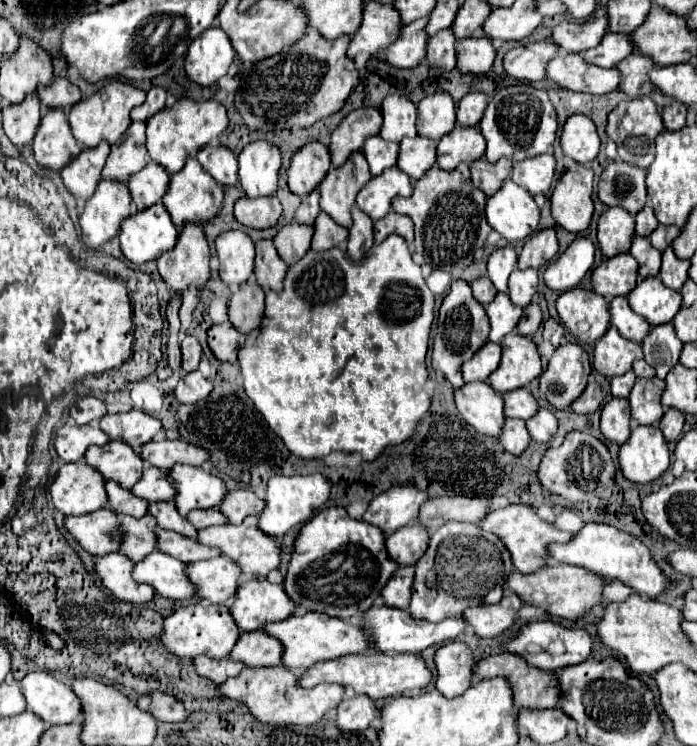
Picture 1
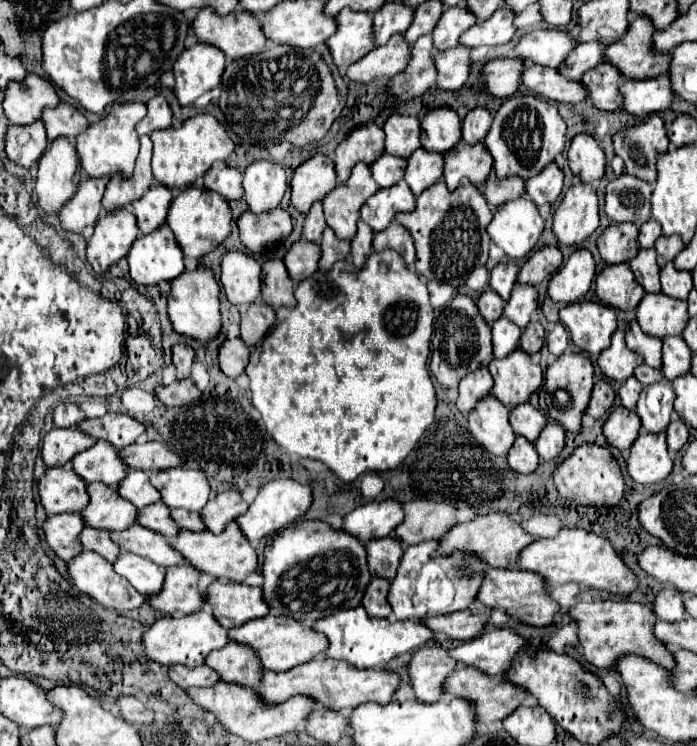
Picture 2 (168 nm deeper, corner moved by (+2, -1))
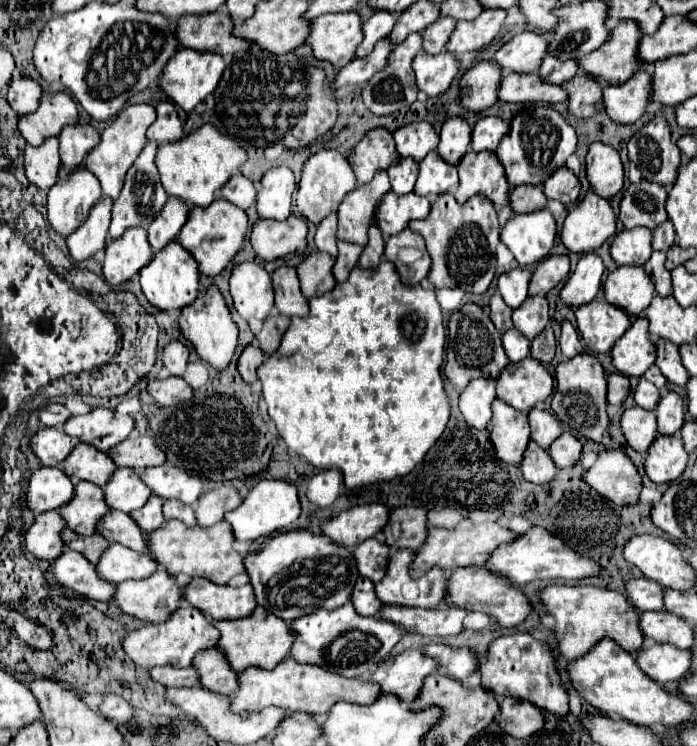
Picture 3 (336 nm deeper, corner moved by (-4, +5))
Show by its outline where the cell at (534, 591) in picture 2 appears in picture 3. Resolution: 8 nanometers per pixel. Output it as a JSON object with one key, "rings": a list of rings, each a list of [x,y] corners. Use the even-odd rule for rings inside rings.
{"rings":[[[484,567],[454,569],[454,573],[448,577],[448,581],[450,581],[450,597],[446,597],[446,605],[462,607],[462,609],[468,609],[468,611],[488,613],[502,627],[520,625],[528,617],[528,613],[532,611],[532,607],[528,605],[528,599],[524,597],[524,593],[520,589],[512,587],[506,579],[502,581],[502,577],[496,577],[494,573],[490,573]]]}

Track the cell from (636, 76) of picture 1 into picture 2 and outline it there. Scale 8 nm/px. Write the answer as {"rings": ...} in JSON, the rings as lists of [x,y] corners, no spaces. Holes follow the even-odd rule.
{"rings":[[[600,63],[598,67],[594,67],[592,71],[584,73],[582,81],[588,87],[590,95],[588,99],[602,111],[614,111],[622,105],[624,99],[620,99],[620,91],[618,91],[618,81],[622,79],[622,75],[616,71],[616,67],[612,67],[610,63]]]}

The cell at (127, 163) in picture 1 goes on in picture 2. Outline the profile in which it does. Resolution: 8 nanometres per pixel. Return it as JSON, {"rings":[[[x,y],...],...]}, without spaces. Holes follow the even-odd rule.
{"rings":[[[148,135],[140,137],[140,153],[136,159],[134,175],[132,179],[110,179],[102,197],[102,205],[106,211],[128,207],[132,201],[140,199],[148,187],[152,185],[152,171],[150,171],[150,159],[152,159],[152,141]]]}

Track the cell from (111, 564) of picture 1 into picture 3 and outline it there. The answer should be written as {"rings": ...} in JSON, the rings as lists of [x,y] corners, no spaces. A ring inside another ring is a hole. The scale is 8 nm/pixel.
{"rings":[[[62,549],[62,555],[52,563],[54,585],[64,587],[72,597],[110,601],[114,595],[114,585],[102,581],[96,575],[96,569],[86,557],[70,549]]]}

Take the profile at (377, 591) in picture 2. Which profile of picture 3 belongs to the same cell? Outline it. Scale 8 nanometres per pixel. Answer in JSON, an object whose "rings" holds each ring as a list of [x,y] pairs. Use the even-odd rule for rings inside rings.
{"rings":[[[360,577],[354,583],[354,593],[350,595],[350,601],[358,615],[376,615],[382,607],[382,603],[378,601],[378,597],[374,593],[372,581],[368,581],[366,577]]]}

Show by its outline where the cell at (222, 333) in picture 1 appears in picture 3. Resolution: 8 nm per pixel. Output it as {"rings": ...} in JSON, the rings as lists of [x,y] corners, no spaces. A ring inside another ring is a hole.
{"rings":[[[250,345],[242,351],[242,355],[238,359],[238,371],[246,383],[254,383],[258,379],[256,369],[262,365],[262,361],[264,361],[264,353],[260,347]]]}

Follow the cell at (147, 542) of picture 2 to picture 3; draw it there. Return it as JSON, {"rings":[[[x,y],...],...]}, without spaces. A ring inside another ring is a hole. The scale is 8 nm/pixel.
{"rings":[[[108,511],[96,529],[108,543],[120,543],[138,553],[146,553],[146,533],[138,529],[130,515],[122,511]]]}

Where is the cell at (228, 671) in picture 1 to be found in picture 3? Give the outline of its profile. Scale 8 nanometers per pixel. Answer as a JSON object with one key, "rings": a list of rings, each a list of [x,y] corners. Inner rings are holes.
{"rings":[[[154,667],[150,677],[164,687],[194,687],[198,681],[196,669],[174,669],[174,667]]]}

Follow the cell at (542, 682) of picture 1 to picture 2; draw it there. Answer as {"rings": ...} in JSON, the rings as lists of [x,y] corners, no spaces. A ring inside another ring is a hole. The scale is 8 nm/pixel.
{"rings":[[[456,667],[454,673],[446,679],[446,691],[456,695],[456,697],[464,697],[476,703],[476,717],[480,723],[490,723],[490,721],[498,721],[498,719],[506,719],[512,711],[516,711],[516,707],[522,705],[524,697],[528,695],[524,689],[520,689],[520,685],[514,685],[512,681],[504,679],[502,675],[484,675],[482,671],[476,671],[474,667]]]}

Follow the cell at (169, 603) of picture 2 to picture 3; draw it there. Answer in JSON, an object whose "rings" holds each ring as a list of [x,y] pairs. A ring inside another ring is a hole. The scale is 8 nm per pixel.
{"rings":[[[164,569],[142,581],[118,583],[112,599],[122,613],[148,623],[166,621],[180,601],[182,587]]]}

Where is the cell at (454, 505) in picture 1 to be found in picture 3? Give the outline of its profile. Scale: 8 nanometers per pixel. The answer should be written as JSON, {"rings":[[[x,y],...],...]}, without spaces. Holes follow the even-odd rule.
{"rings":[[[398,507],[382,529],[384,541],[392,549],[418,549],[426,541],[426,509]]]}

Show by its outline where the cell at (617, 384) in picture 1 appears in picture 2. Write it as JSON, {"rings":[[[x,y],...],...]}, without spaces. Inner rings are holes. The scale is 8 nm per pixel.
{"rings":[[[628,377],[628,379],[622,383],[622,387],[618,389],[620,403],[622,403],[626,409],[634,411],[634,409],[636,409],[636,403],[638,403],[640,391],[642,391],[642,385],[640,385],[634,377]]]}

